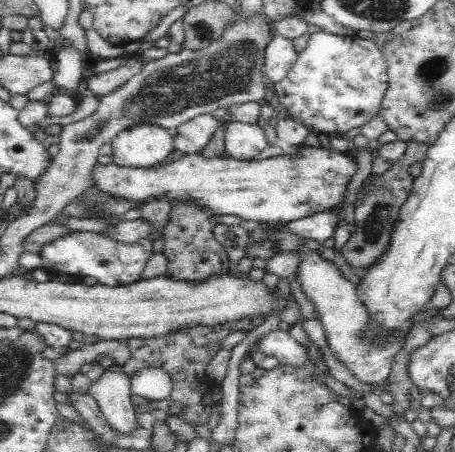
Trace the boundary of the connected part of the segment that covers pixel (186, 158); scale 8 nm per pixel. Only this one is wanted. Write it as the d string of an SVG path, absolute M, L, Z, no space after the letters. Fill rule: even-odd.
M301 146L301 157L291 160L283 156L261 160L235 160L227 157L204 157L202 153L181 155L173 161L159 163L147 168L120 167L96 164L90 174L90 187L107 197L128 201L142 206L149 199L164 199L169 205L188 205L210 215L237 215L244 224L255 222L293 222L315 213L341 206L345 187L356 174L357 163L343 153L317 147Z

